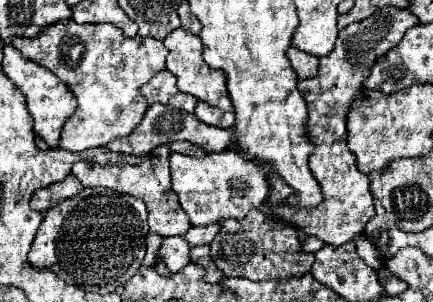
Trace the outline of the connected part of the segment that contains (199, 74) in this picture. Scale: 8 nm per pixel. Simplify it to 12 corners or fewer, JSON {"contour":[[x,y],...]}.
{"contour":[[177,28],[163,42],[179,90],[233,112],[225,74],[205,66],[201,38]]}

